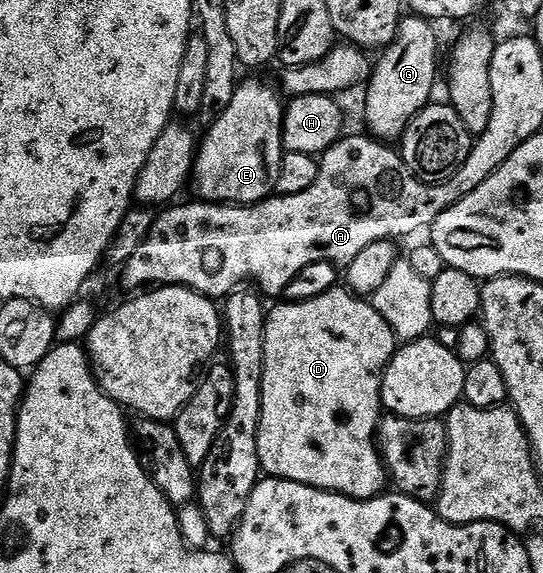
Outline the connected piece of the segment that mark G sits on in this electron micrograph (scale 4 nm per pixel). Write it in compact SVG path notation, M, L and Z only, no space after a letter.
M404 16L399 25L399 34L391 40L391 44L386 49L378 54L379 62L377 60L374 62L373 72L365 85L367 101L364 107L370 136L387 143L394 142L394 137L395 140L402 138L407 124L421 110L426 109L432 100L431 92L435 89L435 76L439 73L439 37L435 34L435 29L436 26L426 17Z

